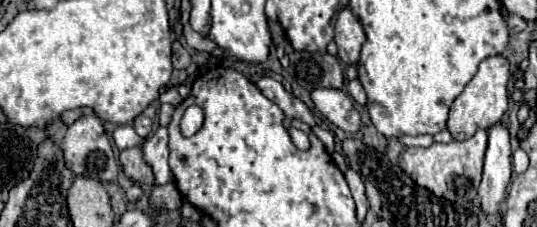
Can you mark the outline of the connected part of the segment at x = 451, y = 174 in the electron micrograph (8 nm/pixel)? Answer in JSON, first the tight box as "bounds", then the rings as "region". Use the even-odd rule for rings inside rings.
{"bounds":[402,130,486,204],"region":[[[478,130],[474,136],[466,140],[452,140],[448,144],[434,142],[428,148],[406,148],[402,152],[402,166],[404,172],[418,184],[432,190],[436,196],[446,198],[456,204],[464,204],[474,200],[480,178],[482,178],[482,164],[486,152],[486,130]]]}

